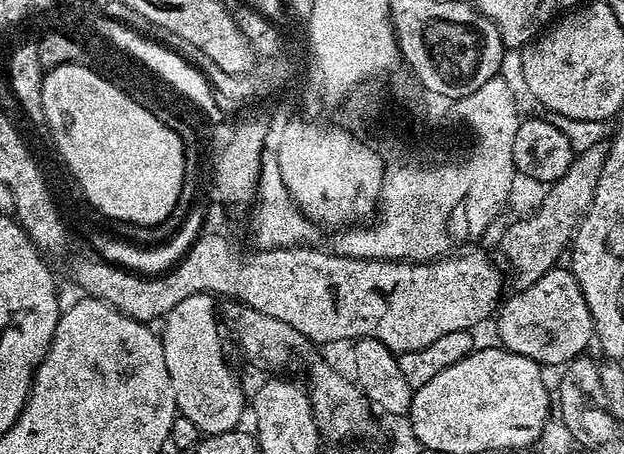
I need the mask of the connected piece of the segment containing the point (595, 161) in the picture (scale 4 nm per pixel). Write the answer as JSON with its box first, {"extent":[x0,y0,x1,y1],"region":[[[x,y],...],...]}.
{"extent":[499,142,608,289],"region":[[[599,142],[592,148],[575,154],[567,172],[546,189],[548,191],[539,208],[526,222],[521,224],[513,222],[504,230],[499,240],[499,248],[513,272],[516,287],[525,289],[560,261],[559,256],[564,248],[566,251],[570,245],[578,222],[584,217],[591,200],[594,199],[595,187],[603,170],[607,150],[608,145]]]}

